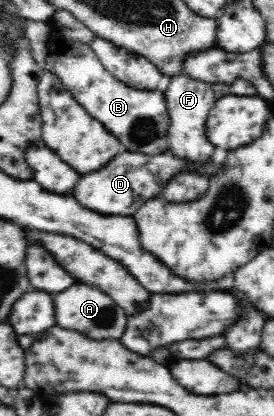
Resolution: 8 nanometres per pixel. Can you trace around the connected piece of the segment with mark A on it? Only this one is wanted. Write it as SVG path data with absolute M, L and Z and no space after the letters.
M76 283L62 293L56 293L54 307L56 307L56 321L58 321L56 325L58 327L70 329L70 331L80 331L80 333L84 333L86 337L92 337L92 339L120 340L120 337L126 331L128 314L107 294L90 285Z

